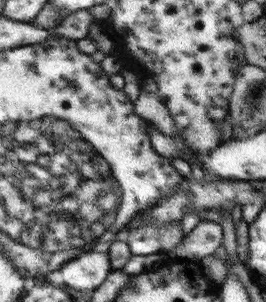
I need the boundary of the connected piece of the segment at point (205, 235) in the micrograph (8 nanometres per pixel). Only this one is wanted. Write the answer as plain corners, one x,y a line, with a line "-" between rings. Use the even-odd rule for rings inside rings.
202,221
175,249
172,258
186,262
200,262
204,257
213,255
223,245
223,227
217,221

